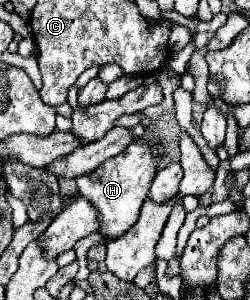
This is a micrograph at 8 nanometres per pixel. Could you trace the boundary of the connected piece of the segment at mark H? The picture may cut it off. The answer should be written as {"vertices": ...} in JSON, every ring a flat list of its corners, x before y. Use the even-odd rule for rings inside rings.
{"vertices":[[135,140,135,142,131,142,131,146,127,146,127,150,123,150,115,158,109,158,107,162,103,162,103,166,99,166,91,174,83,174,75,180,79,194,87,202,91,202,91,206,97,210,97,218,99,218,97,234,101,234,107,240,115,240,137,222,141,204,147,198,149,186,157,172,159,156,163,152,165,150,157,142]]}

